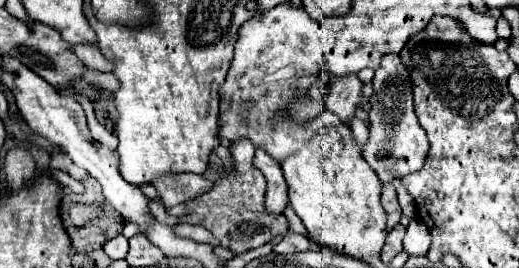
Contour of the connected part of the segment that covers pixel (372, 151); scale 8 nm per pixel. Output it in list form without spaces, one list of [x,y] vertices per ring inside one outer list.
[[[397,54],[383,56],[383,62],[373,78],[373,88],[379,100],[373,106],[373,98],[371,98],[371,112],[369,112],[371,136],[369,136],[369,144],[363,148],[363,158],[375,170],[381,182],[401,180],[403,176],[423,168],[429,142],[413,112],[413,92],[411,92],[413,84],[409,70],[403,66]]]

